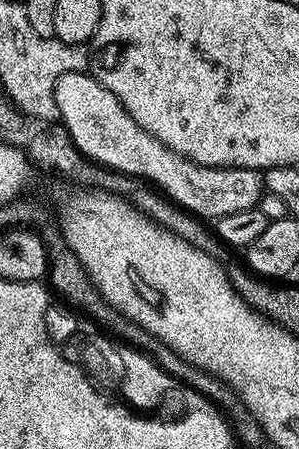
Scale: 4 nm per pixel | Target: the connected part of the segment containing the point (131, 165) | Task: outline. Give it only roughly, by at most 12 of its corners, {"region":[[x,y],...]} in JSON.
{"region":[[91,72],[54,87],[82,155],[201,219],[257,208],[261,170],[154,139]]}

